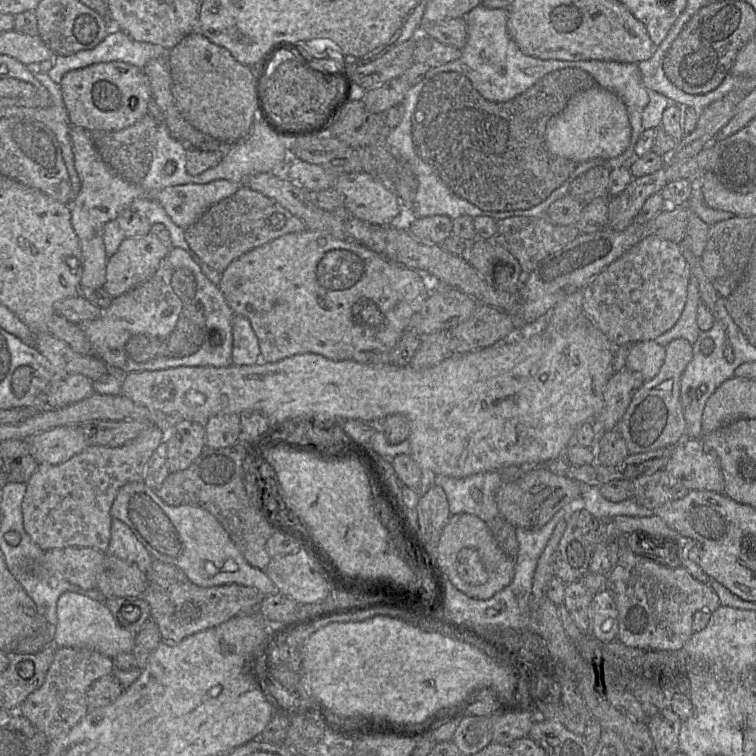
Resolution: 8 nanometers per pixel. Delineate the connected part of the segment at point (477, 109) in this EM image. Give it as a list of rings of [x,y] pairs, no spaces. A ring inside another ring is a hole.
[[[563,68],[545,75],[524,93],[507,102],[484,99],[462,74],[445,72],[428,79],[412,115],[416,154],[431,166],[458,196],[483,211],[503,212],[532,208],[559,188],[579,163],[551,153],[545,141],[548,122],[561,113],[580,92],[597,86],[595,79],[579,68]]]

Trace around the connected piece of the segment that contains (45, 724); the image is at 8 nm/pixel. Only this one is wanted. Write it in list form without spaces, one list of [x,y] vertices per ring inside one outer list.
[[[56,648],[42,686],[28,695],[17,711],[53,740],[85,717],[89,711],[86,700],[88,687],[97,679],[112,674],[113,670],[112,658],[91,648]]]

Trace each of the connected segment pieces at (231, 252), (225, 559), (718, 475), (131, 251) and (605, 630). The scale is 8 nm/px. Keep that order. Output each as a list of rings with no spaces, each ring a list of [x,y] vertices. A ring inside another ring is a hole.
[[[241,186],[233,195],[208,208],[194,224],[186,228],[184,238],[203,263],[222,273],[239,256],[283,235],[306,229],[299,218],[273,199]]]
[[[144,481],[130,482],[119,489],[111,508],[111,516],[131,529],[154,561],[177,566],[191,582],[200,587],[238,584],[255,588],[263,596],[279,593],[265,571],[252,567],[244,559],[211,513],[197,506],[170,506]]]
[[[684,439],[676,445],[664,471],[689,491],[723,493],[725,484],[720,462],[704,450],[700,439]]]
[[[153,233],[125,238],[117,251],[108,257],[103,289],[118,297],[154,275],[171,249]]]
[[[606,590],[593,595],[590,603],[590,635],[603,643],[617,639],[618,610]]]

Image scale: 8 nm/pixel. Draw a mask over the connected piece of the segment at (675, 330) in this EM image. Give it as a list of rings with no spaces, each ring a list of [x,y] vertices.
[[[691,275],[684,310],[677,323],[670,330],[655,339],[657,344],[667,346],[675,339],[685,339],[691,345],[696,342],[701,332],[697,323],[697,307],[700,299],[698,281],[696,277]]]

